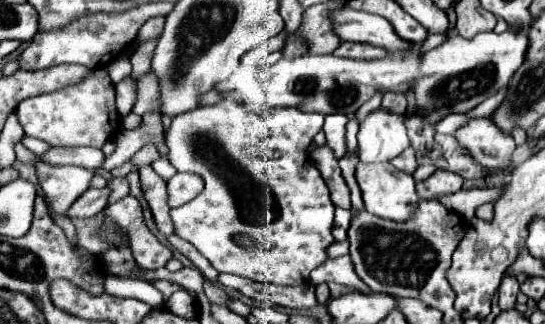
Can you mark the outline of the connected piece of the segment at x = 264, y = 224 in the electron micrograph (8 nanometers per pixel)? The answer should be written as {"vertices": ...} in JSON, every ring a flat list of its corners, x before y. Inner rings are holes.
{"vertices":[[265,44,247,50,235,70,244,67,244,84,250,83,248,92,225,92,223,100,215,106,201,106,193,112,185,112,173,118,165,142,169,146,169,162,179,172,193,172,203,176,205,190,185,206,173,208,171,218,175,224,175,234,191,242,219,272,237,274,249,280,297,286,309,280,309,272,321,266,329,256,329,242,333,244,333,202,329,200,329,190,321,180,315,164,311,164,305,148,323,128,325,116,319,112,301,112,295,106,271,106,263,90,263,74,269,66,285,58,281,50,272,56,265,51],[233,234,247,234,257,240,255,248,241,248,233,242]]}

